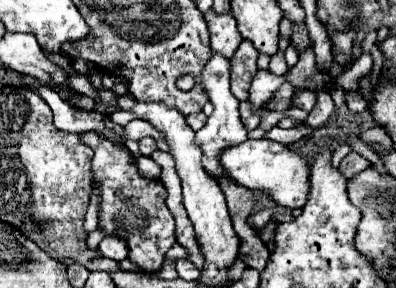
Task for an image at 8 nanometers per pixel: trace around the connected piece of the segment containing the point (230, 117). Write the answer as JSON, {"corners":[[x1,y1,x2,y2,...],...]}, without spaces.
{"corners":[[216,52,212,54,212,58,208,60,208,64,202,70,202,88,208,94,208,98,210,98,210,102,214,106,214,112,208,118,206,126,196,132,196,144,202,148,202,166,206,168,206,172,210,176,224,176,224,170,222,170,222,166,218,162,218,154,228,146,240,144,248,136,248,132,246,132,246,128,244,128,244,124,240,120,240,112,238,112,240,102,230,92,230,60,228,58,220,56]]}

